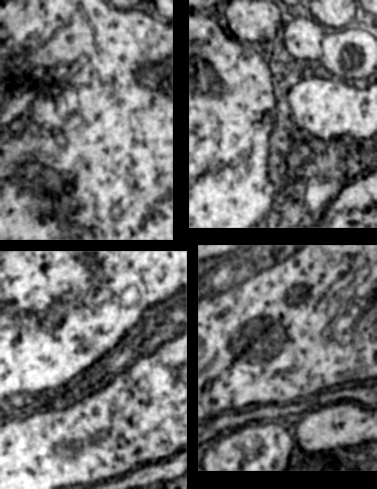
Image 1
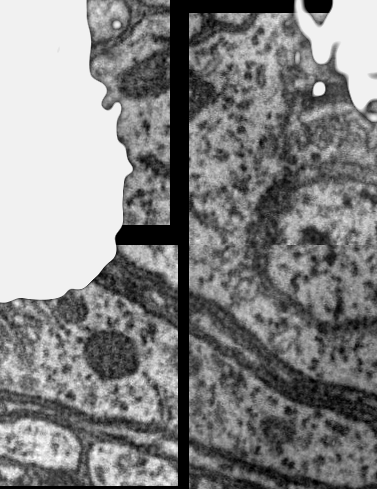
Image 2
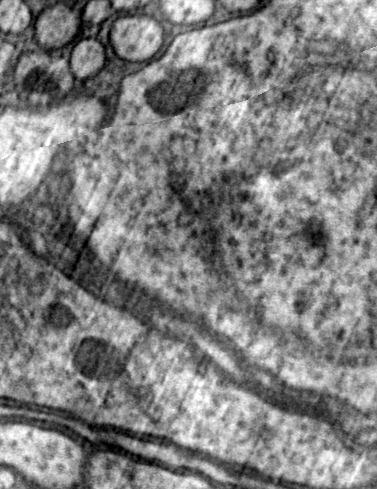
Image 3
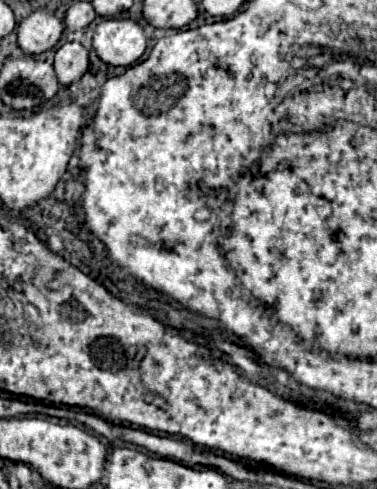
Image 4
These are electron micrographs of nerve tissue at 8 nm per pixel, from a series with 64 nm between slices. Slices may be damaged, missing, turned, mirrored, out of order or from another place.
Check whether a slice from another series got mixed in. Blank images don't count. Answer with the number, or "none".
none

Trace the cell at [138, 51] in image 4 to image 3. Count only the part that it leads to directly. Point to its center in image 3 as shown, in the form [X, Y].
[135, 38]

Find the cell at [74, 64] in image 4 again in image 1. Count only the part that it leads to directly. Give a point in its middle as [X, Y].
[303, 37]

